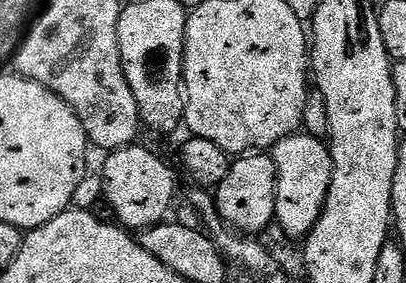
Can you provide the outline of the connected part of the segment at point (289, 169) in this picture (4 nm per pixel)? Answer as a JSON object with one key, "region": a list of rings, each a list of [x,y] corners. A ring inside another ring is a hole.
{"region":[[[293,134],[270,150],[276,167],[275,223],[292,240],[303,241],[314,230],[324,209],[332,181],[332,149],[318,137]]]}

